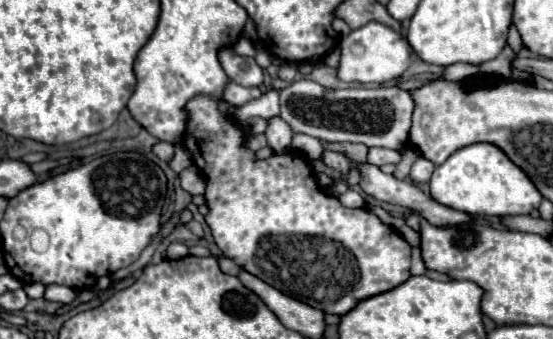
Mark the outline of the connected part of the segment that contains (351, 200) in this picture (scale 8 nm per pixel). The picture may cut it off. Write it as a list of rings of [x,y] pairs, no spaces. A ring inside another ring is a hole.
[[[347,190],[345,194],[339,194],[339,196],[333,194],[333,198],[337,198],[337,200],[339,200],[343,206],[347,206],[347,208],[363,208],[363,206],[365,206],[363,196],[361,196],[359,192],[355,192],[355,190]]]

